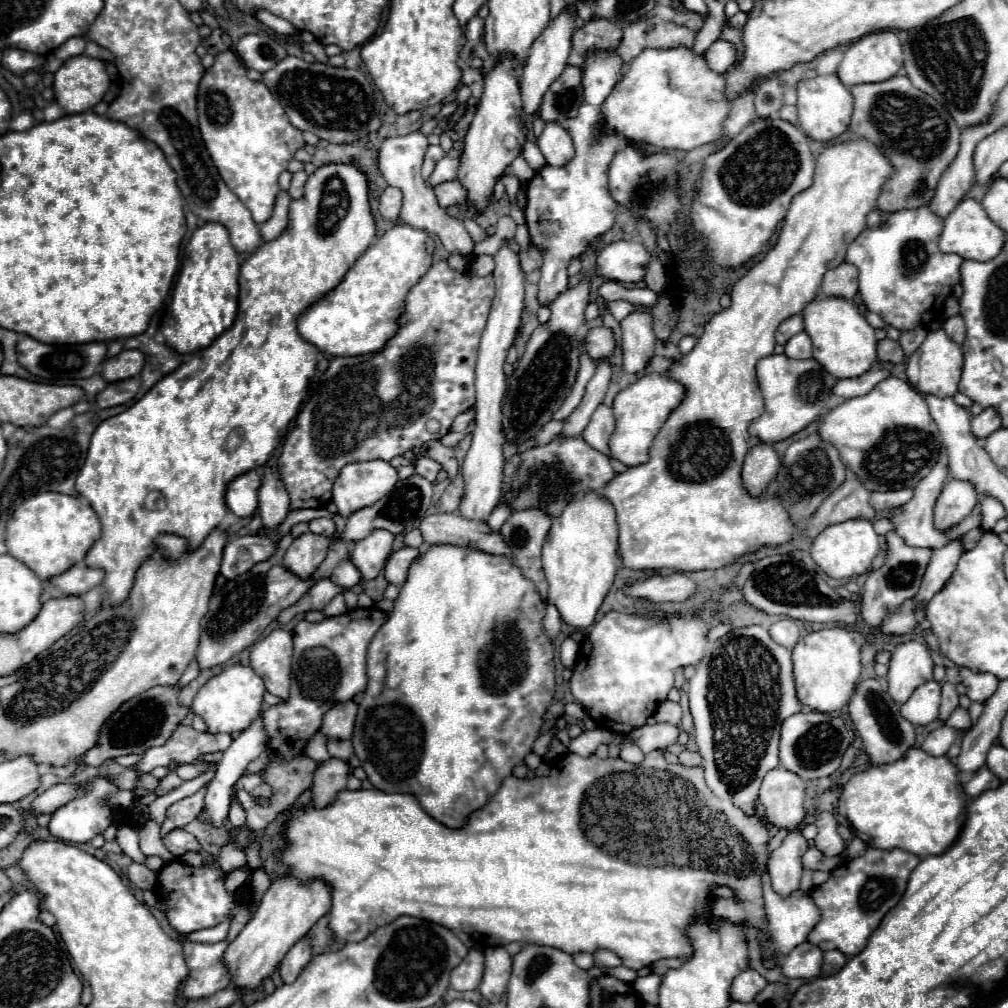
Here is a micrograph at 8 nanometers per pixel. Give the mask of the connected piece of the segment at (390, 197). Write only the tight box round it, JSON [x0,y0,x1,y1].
[379,188,401,220]

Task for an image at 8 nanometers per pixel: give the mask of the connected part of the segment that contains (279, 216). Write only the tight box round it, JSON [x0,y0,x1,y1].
[259,190,291,240]

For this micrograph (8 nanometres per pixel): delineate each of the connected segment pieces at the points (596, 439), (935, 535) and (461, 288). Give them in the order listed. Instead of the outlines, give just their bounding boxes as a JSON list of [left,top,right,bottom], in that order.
[[581,404,615,454],[891,448,953,548],[277,260,493,510]]

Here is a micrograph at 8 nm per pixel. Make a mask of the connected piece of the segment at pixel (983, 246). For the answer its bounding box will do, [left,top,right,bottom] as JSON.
[939,198,1005,262]

